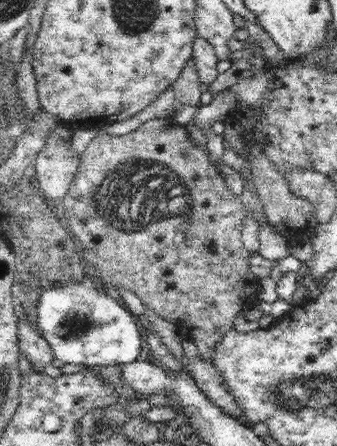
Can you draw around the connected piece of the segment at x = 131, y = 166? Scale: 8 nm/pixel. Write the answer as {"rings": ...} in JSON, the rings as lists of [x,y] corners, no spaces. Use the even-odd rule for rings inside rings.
{"rings":[[[151,119],[141,123],[133,132],[123,136],[107,134],[102,130],[89,142],[80,156],[78,169],[67,194],[62,198],[65,214],[69,222],[69,231],[83,246],[83,261],[89,267],[97,268],[97,275],[102,282],[113,286],[115,290],[126,288],[132,290],[143,301],[146,308],[151,308],[161,318],[175,324],[182,338],[191,337],[194,340],[198,355],[206,362],[213,362],[215,346],[221,342],[223,335],[234,329],[233,320],[237,318],[245,304],[249,302],[245,294],[245,280],[249,276],[249,256],[251,252],[245,249],[241,241],[241,229],[245,222],[244,206],[240,197],[235,197],[227,187],[222,173],[209,161],[209,157],[189,138],[187,129],[180,124],[171,124],[171,120]]]}

